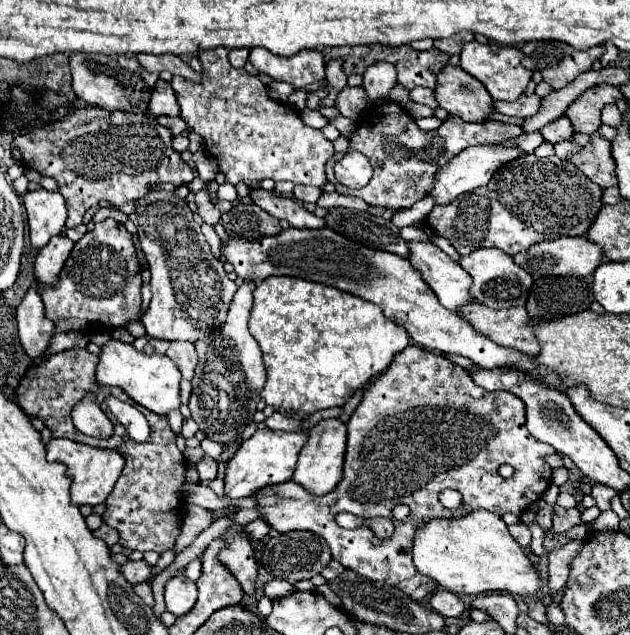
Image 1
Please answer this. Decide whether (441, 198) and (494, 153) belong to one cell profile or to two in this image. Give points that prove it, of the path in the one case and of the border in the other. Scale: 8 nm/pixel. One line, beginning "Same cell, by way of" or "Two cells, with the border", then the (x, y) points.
Same cell, by way of (446, 197)

